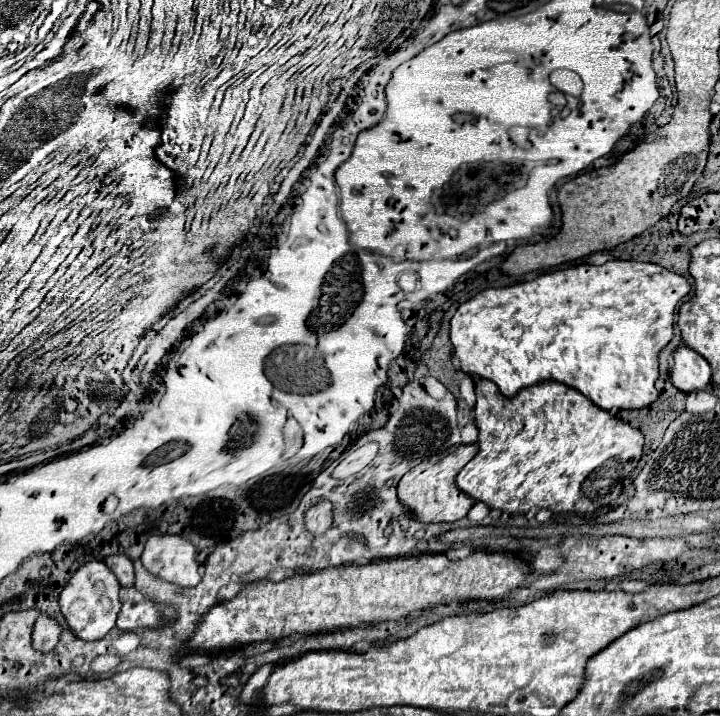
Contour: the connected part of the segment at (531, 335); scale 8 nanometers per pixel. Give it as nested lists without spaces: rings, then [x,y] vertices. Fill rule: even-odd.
[[[610,260],[606,264],[600,266],[590,266],[590,264],[580,264],[580,266],[570,266],[566,270],[554,270],[548,274],[542,274],[530,282],[522,282],[522,284],[514,284],[514,286],[506,286],[506,288],[488,288],[480,294],[476,294],[474,298],[470,298],[468,302],[460,304],[460,308],[456,310],[456,314],[450,320],[450,340],[454,346],[454,358],[460,360],[460,370],[470,374],[470,376],[478,376],[478,378],[486,378],[492,380],[498,390],[506,396],[512,398],[516,396],[522,388],[540,384],[544,380],[554,380],[560,384],[566,384],[574,390],[578,390],[580,394],[584,394],[594,406],[610,412],[610,410],[636,410],[636,408],[646,408],[650,404],[654,404],[658,400],[658,390],[654,386],[654,382],[658,380],[658,352],[670,342],[672,338],[672,318],[674,318],[674,308],[676,304],[690,292],[690,284],[684,276],[678,276],[658,264],[652,262],[636,262],[636,260]]]

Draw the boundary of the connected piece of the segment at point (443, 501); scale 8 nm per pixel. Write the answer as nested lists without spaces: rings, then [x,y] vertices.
[[[452,446],[444,454],[436,454],[416,468],[412,468],[398,484],[398,500],[414,514],[418,522],[456,522],[468,514],[468,510],[474,506],[474,500],[466,496],[456,486],[456,474],[476,456],[478,446]]]

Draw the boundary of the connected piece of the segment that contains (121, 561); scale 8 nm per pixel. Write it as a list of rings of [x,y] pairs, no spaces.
[[[116,554],[116,556],[108,556],[106,558],[106,566],[116,574],[118,582],[126,588],[134,586],[134,568],[132,568],[132,560],[124,554]]]

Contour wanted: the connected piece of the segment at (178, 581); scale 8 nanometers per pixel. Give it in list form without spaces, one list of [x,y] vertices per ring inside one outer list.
[[[150,536],[140,560],[148,572],[176,586],[190,588],[200,582],[196,550],[182,536]]]

